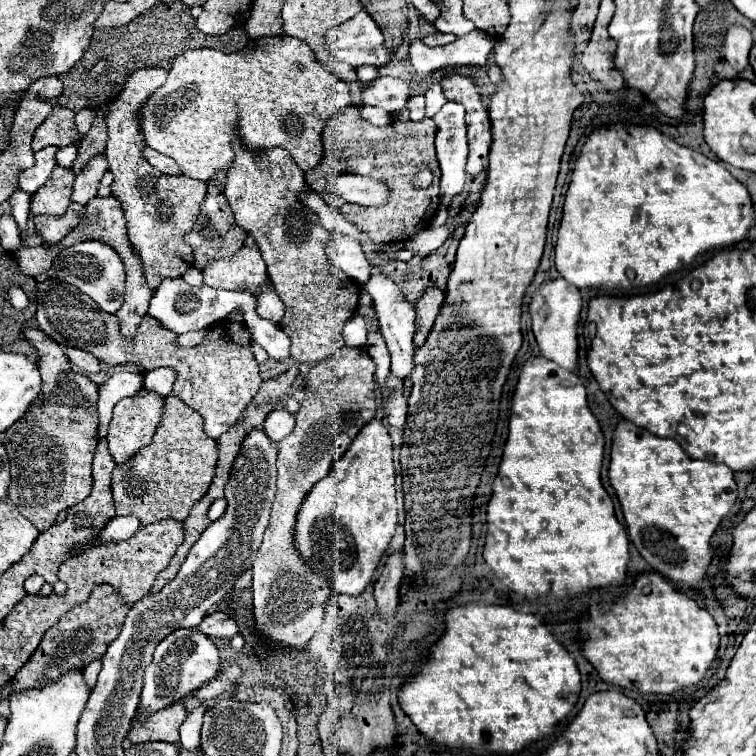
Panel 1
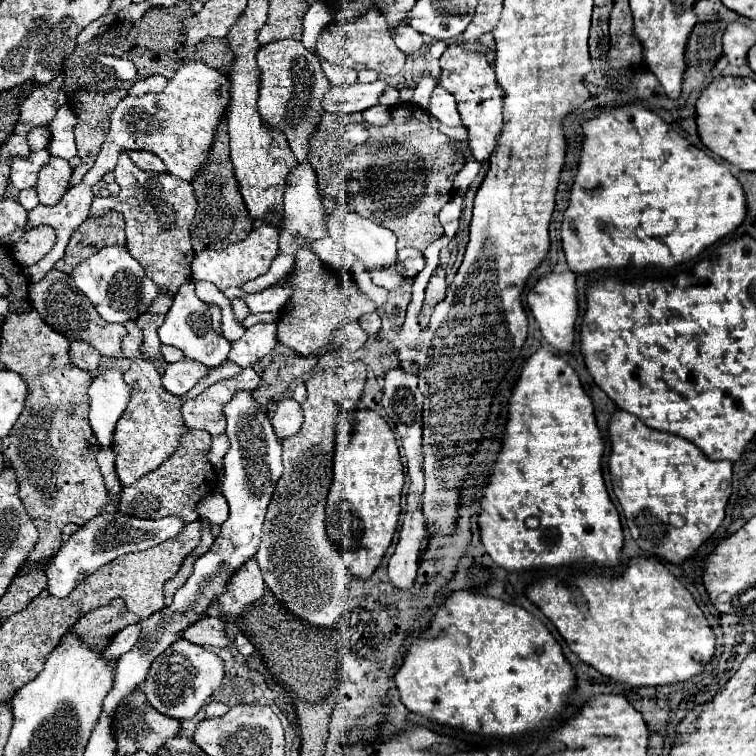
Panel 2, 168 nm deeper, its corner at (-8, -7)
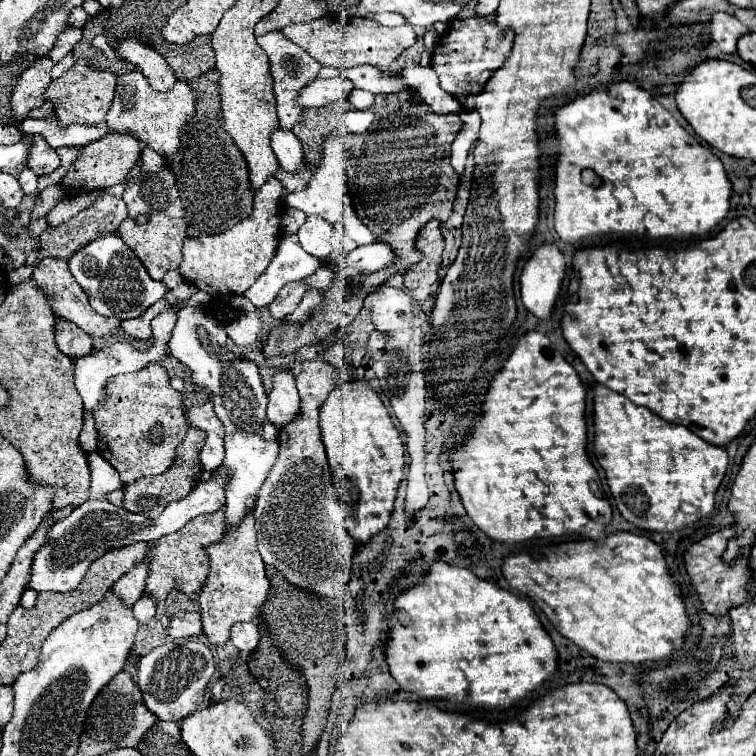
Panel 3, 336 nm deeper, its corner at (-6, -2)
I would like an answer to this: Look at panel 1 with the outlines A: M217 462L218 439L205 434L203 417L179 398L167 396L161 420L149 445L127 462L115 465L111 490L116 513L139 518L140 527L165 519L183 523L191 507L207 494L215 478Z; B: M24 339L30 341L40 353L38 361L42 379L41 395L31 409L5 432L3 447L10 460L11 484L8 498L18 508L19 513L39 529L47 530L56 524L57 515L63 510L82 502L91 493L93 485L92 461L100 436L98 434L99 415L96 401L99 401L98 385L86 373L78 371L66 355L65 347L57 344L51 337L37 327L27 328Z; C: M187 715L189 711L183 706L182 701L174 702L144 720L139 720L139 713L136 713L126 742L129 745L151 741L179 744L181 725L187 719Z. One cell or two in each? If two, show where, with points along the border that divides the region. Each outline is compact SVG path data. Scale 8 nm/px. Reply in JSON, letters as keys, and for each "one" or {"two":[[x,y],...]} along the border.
{"A":"one","B":"one","C":"one"}

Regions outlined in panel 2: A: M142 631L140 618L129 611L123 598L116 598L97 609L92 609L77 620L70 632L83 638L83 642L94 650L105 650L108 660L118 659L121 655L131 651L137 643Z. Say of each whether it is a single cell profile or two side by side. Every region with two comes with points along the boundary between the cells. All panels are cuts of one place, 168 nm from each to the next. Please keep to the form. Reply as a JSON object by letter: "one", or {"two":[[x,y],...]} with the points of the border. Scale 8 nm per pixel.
{"A":{"two":[[140,621],[122,628],[108,642],[105,649]]}}

